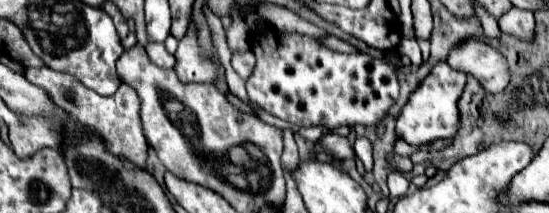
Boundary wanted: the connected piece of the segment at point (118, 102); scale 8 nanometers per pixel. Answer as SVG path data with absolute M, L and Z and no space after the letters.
M28 68L26 78L36 86L46 88L50 98L58 106L62 106L76 120L76 124L98 130L104 136L108 150L112 154L116 154L116 156L122 154L124 158L134 162L138 168L146 168L148 144L146 144L142 128L140 128L140 114L138 114L140 112L140 98L136 96L136 92L128 84L122 84L112 96L100 96L94 90L80 84L80 80L76 80L74 76L64 74L64 72L56 72L50 68Z

